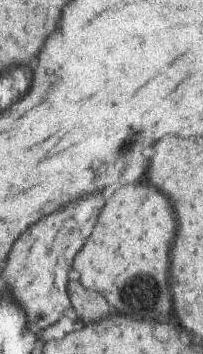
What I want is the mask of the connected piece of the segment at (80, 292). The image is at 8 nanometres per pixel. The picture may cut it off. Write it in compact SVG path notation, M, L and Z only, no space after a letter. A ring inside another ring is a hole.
M70 273L68 278L68 286L66 286L66 294L70 298L70 304L76 312L76 316L82 320L82 322L94 322L98 320L100 316L104 316L108 312L108 302L104 300L100 294L96 292L90 292L90 290L84 290L82 286L78 286L78 278L74 278L76 274Z

